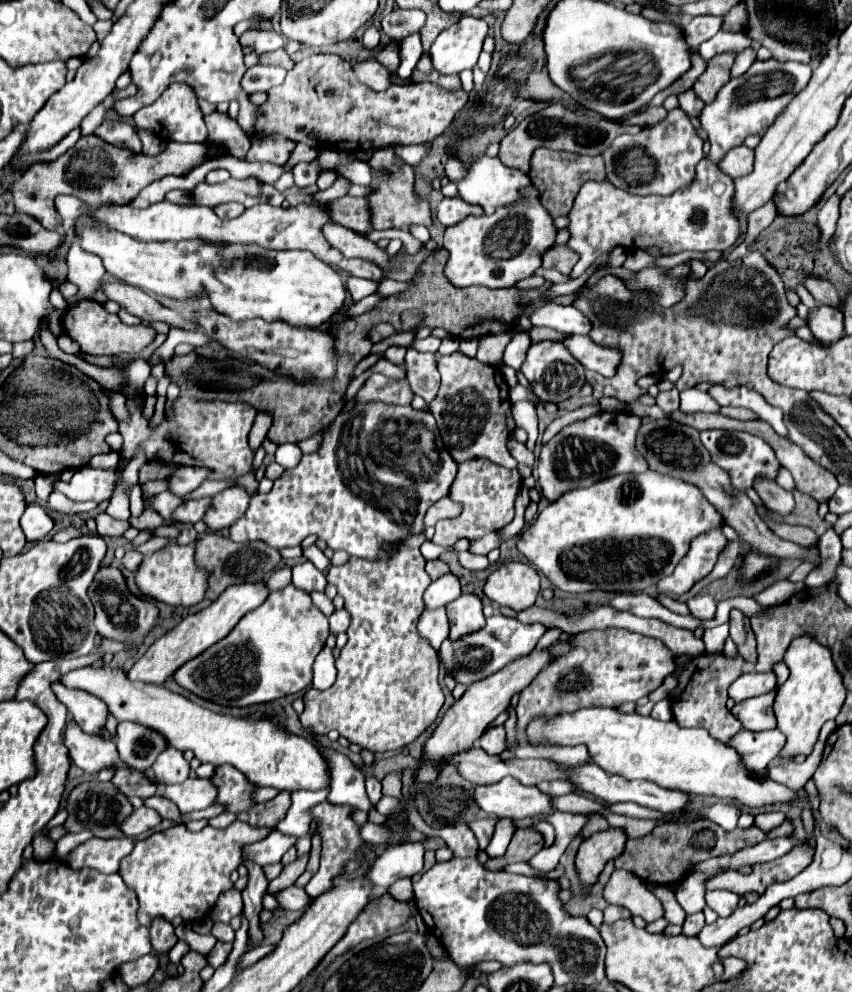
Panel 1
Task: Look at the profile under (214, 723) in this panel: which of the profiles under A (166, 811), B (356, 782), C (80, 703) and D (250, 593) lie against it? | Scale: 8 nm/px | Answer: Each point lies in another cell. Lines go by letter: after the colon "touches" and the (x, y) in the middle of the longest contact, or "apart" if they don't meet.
A: apart
B: touches (322, 755)
C: touches (87, 692)
D: touches (142, 682)

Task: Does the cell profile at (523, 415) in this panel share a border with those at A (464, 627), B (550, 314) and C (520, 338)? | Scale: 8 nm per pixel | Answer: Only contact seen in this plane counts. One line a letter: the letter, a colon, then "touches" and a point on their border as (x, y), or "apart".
A: apart
B: apart
C: apart

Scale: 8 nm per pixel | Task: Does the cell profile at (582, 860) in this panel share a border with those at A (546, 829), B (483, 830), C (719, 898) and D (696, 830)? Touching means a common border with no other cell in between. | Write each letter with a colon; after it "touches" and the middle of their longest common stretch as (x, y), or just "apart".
A: apart
B: apart
C: apart
D: touches (623, 849)

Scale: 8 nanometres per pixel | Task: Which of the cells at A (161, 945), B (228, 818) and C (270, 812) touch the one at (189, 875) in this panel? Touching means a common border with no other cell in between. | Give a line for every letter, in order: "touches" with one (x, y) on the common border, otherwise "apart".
A: touches (160, 917)
B: touches (222, 827)
C: touches (254, 825)

